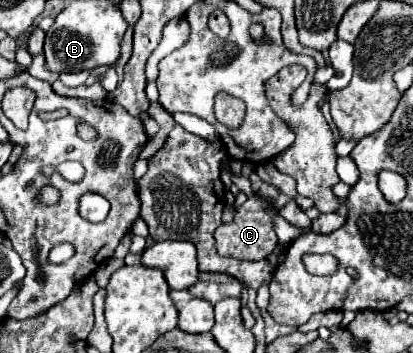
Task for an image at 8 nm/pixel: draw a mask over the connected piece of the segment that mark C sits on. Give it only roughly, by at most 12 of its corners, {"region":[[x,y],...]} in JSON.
{"region":[[261,195],[215,231],[217,251],[267,259],[279,245],[277,207]]}

